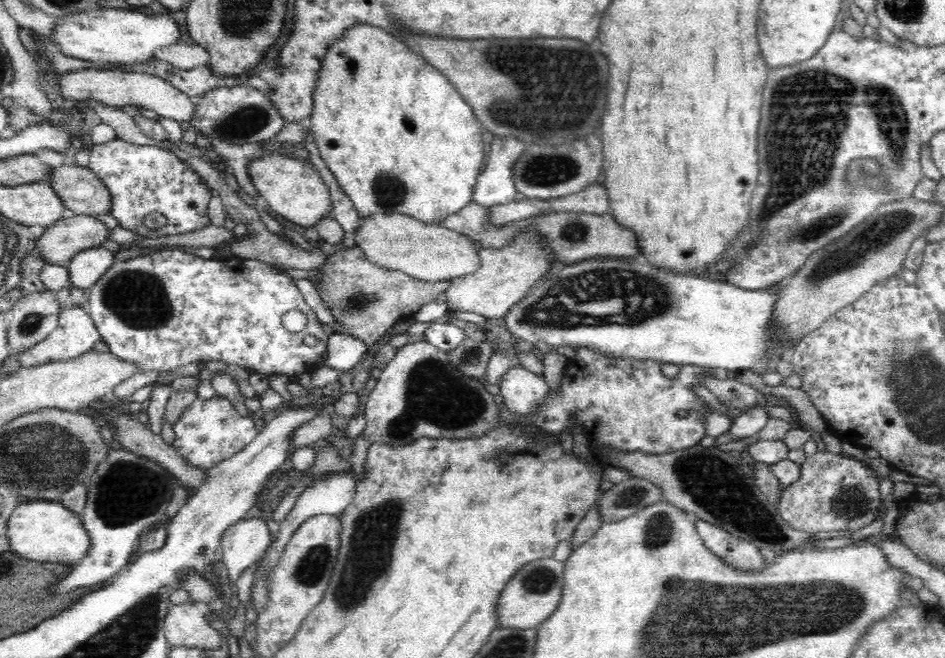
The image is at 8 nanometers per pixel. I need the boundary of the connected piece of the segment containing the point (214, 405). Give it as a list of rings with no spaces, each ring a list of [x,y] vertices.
[[[214,396],[212,400],[200,400],[199,397],[194,397],[192,404],[173,425],[173,430],[176,436],[173,446],[177,452],[190,465],[204,470],[240,453],[258,434],[254,422],[242,417],[232,402],[223,396]]]

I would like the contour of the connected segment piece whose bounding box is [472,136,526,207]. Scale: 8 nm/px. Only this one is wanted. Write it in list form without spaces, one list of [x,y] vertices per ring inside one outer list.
[[[494,137],[485,170],[477,176],[472,203],[492,206],[512,202],[517,190],[510,177],[513,162],[524,152],[526,144],[516,137]]]

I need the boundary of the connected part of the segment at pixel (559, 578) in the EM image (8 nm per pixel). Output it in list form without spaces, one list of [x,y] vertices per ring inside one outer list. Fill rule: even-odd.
[[[552,557],[524,566],[502,590],[501,598],[498,598],[498,628],[524,630],[539,626],[546,618],[550,618],[561,602],[564,570],[565,562],[558,562]]]

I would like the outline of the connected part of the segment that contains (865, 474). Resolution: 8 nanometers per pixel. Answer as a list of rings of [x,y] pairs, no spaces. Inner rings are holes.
[[[828,451],[812,454],[801,465],[800,480],[787,487],[781,494],[778,512],[782,518],[793,528],[804,531],[810,535],[815,532],[832,532],[834,530],[858,530],[874,522],[880,512],[884,510],[879,492],[879,478],[865,462],[857,462],[846,454],[836,455]]]

